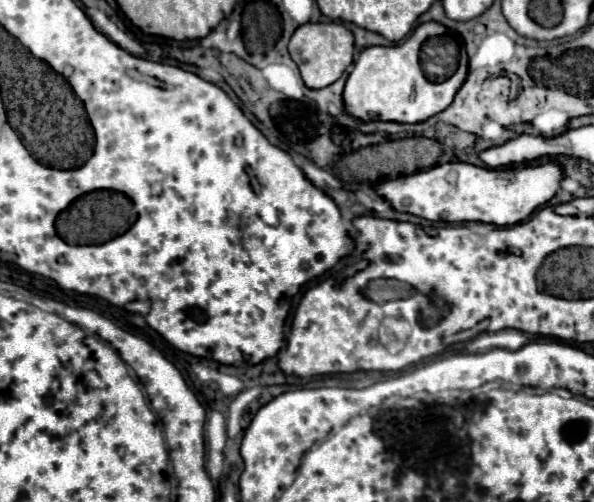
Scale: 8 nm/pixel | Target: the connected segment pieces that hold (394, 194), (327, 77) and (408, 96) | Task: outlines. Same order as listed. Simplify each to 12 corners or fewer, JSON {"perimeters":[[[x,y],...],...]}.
{"perimeters":[[[448,162],[384,180],[398,212],[512,226],[560,190],[560,162]],[[338,22],[302,24],[288,52],[308,88],[352,64],[354,36]],[[440,22],[404,44],[364,48],[344,86],[358,120],[424,122],[450,106],[468,60],[442,82],[419,52]]]}

